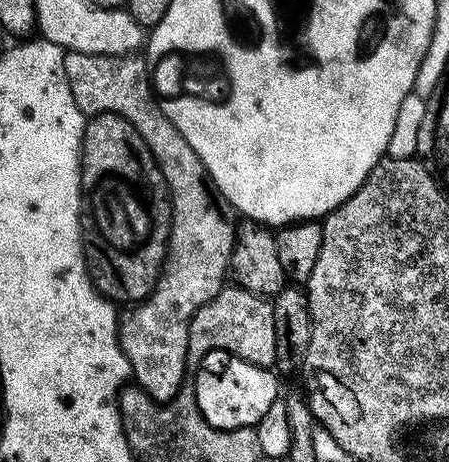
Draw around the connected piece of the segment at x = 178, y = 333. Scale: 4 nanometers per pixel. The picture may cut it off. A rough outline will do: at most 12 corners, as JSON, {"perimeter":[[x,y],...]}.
{"perimeter":[[67,51],[85,115],[141,135],[171,192],[154,291],[120,320],[134,384],[174,401],[237,225],[142,56]]}

